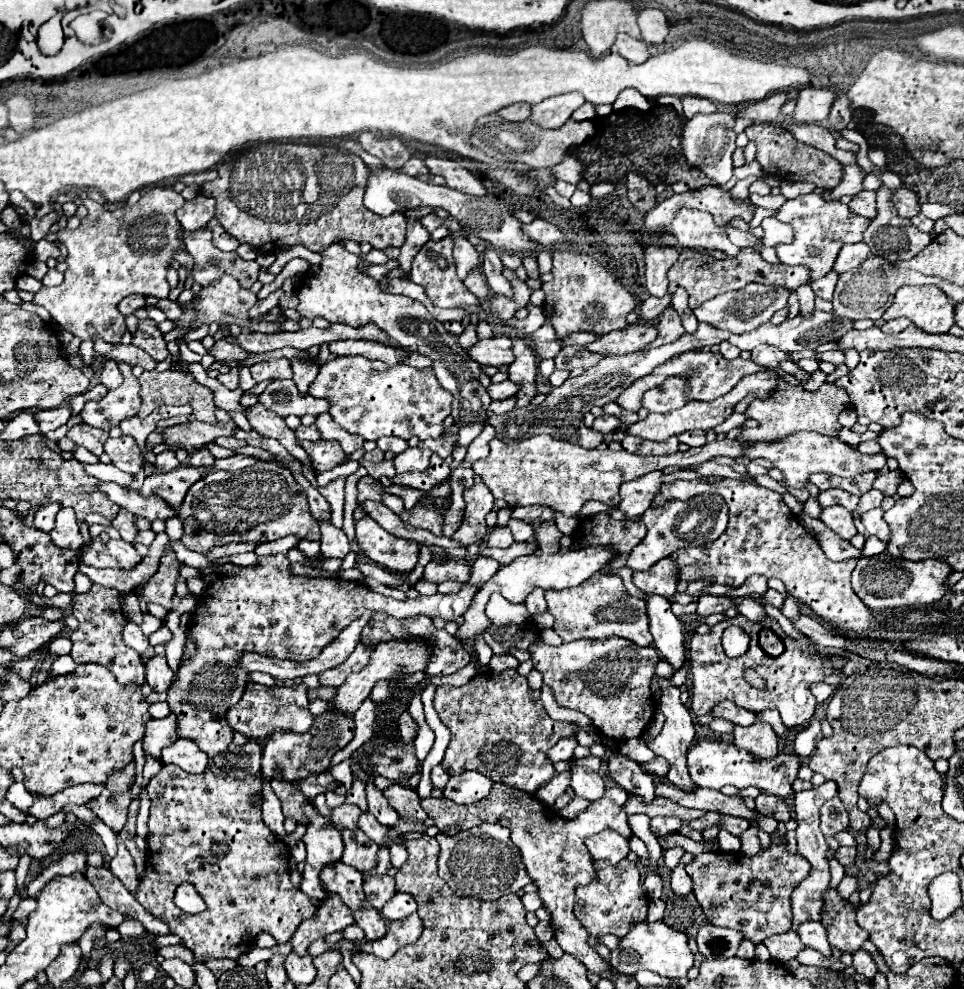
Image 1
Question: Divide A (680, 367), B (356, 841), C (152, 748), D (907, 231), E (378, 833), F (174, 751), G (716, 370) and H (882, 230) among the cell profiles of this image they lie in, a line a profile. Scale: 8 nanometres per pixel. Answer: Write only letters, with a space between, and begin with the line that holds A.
A G
B
C
D H
E
F

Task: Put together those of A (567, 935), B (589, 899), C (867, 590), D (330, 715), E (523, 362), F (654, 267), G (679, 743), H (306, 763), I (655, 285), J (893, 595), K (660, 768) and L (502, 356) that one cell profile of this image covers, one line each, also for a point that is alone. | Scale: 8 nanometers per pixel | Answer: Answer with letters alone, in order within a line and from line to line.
A
B
C J
D H
E
F I
G
K
L

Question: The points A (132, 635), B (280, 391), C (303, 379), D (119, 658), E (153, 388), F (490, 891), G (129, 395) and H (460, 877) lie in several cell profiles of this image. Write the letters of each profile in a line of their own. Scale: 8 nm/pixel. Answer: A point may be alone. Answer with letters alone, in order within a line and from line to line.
A
B
C
D
E
F H
G

